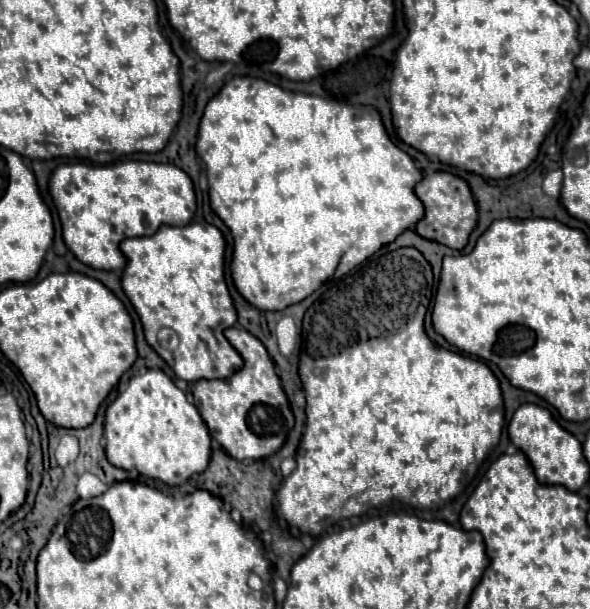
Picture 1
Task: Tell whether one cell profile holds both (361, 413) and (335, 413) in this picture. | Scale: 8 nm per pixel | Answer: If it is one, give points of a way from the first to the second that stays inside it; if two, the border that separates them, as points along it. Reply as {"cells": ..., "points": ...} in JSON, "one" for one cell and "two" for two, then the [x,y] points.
{"cells":"one","points":[[346,428]]}

